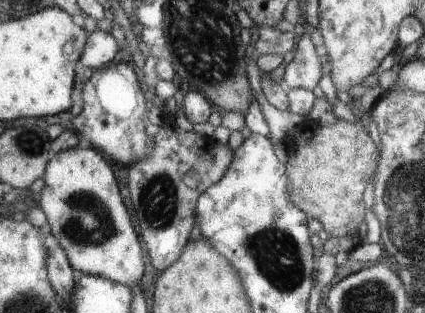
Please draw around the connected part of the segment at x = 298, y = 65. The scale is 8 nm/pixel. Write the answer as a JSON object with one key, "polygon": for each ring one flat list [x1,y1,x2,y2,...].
{"polygon":[[306,23,304,25,304,33,294,47,295,53,293,59,287,63,285,67,285,73,283,73,281,84,285,90,288,89,309,89,313,90,313,87,318,85,318,81,321,77,321,63,325,58,321,49,316,48,311,43,310,34,313,29,312,23]]}

